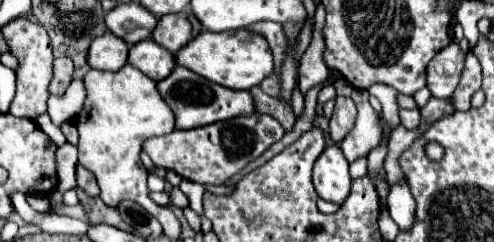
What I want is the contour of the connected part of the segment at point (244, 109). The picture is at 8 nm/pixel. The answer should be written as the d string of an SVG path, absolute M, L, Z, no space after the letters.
M175 67L175 71L157 83L159 93L167 101L167 105L173 109L177 117L177 129L193 129L193 127L203 127L211 125L217 121L229 121L233 117L249 115L255 113L255 103L253 95L249 91L233 91L223 85L217 85L213 81L203 79L201 75L185 69L185 67Z

